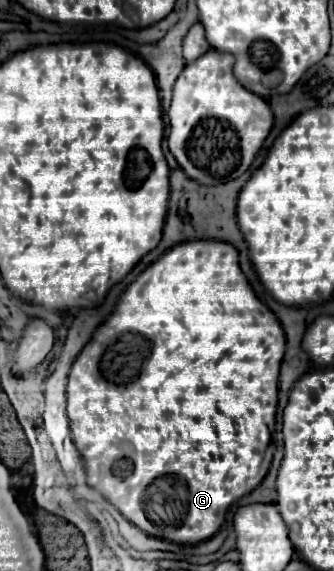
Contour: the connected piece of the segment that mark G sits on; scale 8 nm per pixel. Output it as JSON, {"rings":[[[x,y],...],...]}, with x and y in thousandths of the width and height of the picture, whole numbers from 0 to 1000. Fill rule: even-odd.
{"rings":[[[659,420],[545,424],[491,441],[383,501],[359,522],[365,532],[353,529],[281,583],[287,567],[341,539],[347,515],[347,508],[335,522],[323,515],[317,529],[287,539],[240,543],[210,571],[168,644],[138,662],[138,757],[186,816],[240,816],[240,802],[192,788],[192,771],[216,753],[257,813],[263,848],[437,935],[533,953],[623,946],[665,921],[689,883],[749,865],[808,820],[850,578],[820,546],[749,504],[713,466],[713,438]]]}

